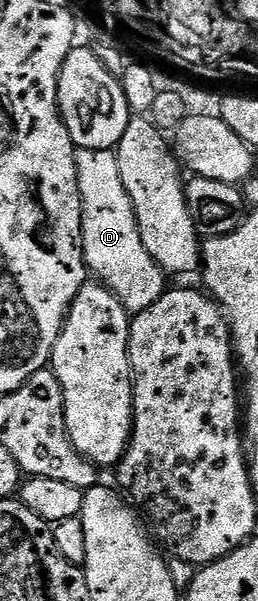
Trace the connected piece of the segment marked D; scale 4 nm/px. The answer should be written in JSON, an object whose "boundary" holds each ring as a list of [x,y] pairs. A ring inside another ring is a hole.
{"boundary":[[[77,150],[76,168],[82,201],[84,266],[124,306],[125,311],[135,313],[150,309],[150,305],[165,293],[166,273],[142,245],[134,205],[126,193],[122,173],[118,173],[115,150]]]}

